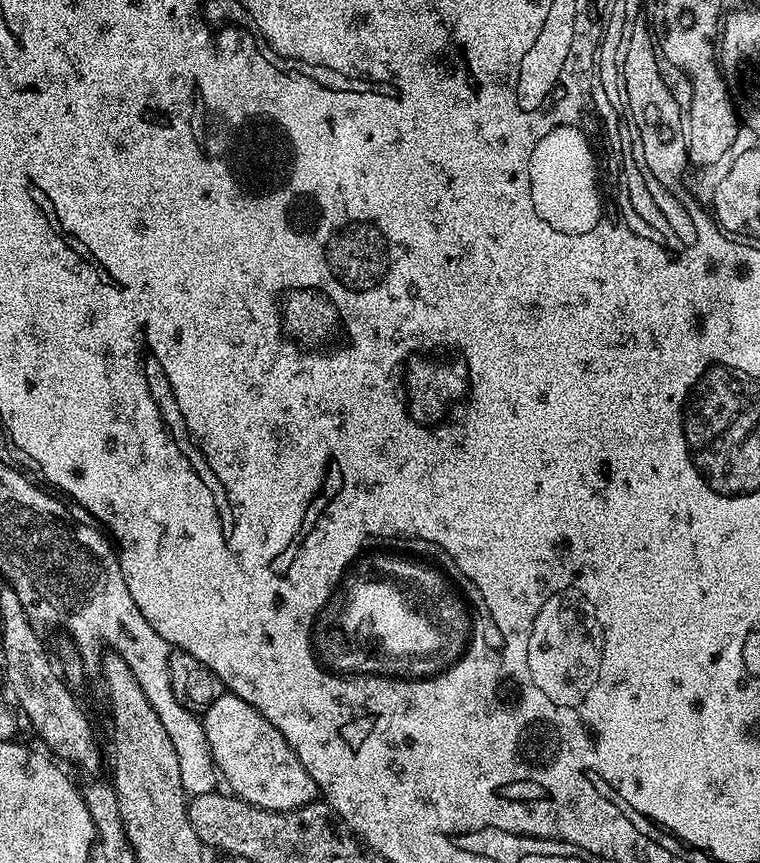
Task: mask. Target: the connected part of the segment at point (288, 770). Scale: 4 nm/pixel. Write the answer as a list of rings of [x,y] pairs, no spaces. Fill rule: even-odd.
[[[231,694],[219,696],[202,714],[202,723],[206,742],[210,742],[212,762],[217,773],[229,784],[231,795],[238,796],[248,804],[265,808],[271,812],[294,812],[296,809],[313,803],[317,799],[318,789],[314,778],[306,774],[302,762],[290,750],[290,746],[282,738],[282,734],[250,702]]]

